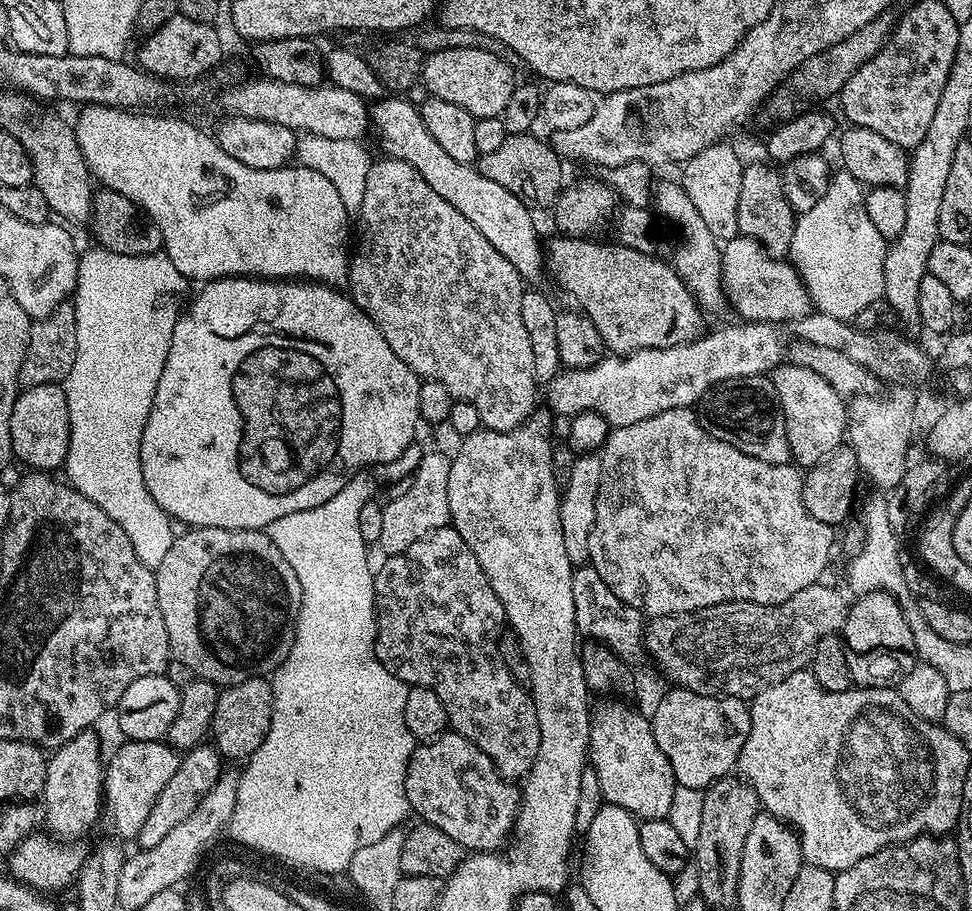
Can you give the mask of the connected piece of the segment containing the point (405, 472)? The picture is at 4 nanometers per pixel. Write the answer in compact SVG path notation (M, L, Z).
M413 442L410 446L406 446L406 450L402 450L402 454L398 454L398 458L394 458L394 462L386 462L385 464L377 464L374 471L365 470L358 473L357 476L350 482L346 482L346 486L342 486L342 490L338 490L338 494L334 494L334 498L330 498L330 502L322 502L322 506L314 506L310 510L298 510L298 514L286 514L286 518L278 518L273 524L268 525L266 531L268 537L274 542L274 546L278 546L278 550L282 550L282 558L286 558L286 562L290 562L290 566L294 570L294 574L298 574L298 582L302 586L302 598L300 599L300 613L296 619L296 637L292 643L290 654L280 663L279 668L271 673L270 683L272 686L272 721L270 722L270 730L266 734L266 738L262 742L262 746L258 746L258 750L254 750L254 754L248 757L246 763L243 765L244 772L239 773L240 781L238 782L238 798L234 806L234 814L232 821L228 824L227 831L232 832L232 836L240 844L245 844L248 848L253 848L256 852L265 852L268 856L277 856L280 860L289 860L292 864L301 864L304 868L313 868L316 872L340 872L343 873L354 858L354 854L358 854L358 850L362 850L362 846L370 846L370 842L378 842L378 838L386 838L388 832L397 831L401 827L407 816L410 816L410 809L408 807L408 799L406 798L406 770L408 763L412 757L412 749L414 741L410 730L406 730L406 718L404 711L406 710L406 694L409 690L409 685L403 684L401 680L394 674L390 674L390 670L386 670L386 666L382 666L382 662L376 656L376 582L374 579L374 568L368 565L368 552L362 533L358 530L358 514L362 514L362 506L366 501L373 499L377 494L376 480L383 486L388 486L395 481L407 481L411 477L413 470L418 466L418 462L424 457L425 449L419 448L419 443Z

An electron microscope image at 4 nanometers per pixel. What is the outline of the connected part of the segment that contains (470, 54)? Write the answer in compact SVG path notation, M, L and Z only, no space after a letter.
M455 48L438 50L423 61L422 84L428 96L442 98L442 102L454 102L462 106L477 120L501 117L508 101L518 85L513 65L486 50Z

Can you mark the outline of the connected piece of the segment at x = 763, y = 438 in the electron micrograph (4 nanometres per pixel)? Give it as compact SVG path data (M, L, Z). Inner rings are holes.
M768 376L734 378L711 388L698 405L698 419L715 440L734 445L742 454L750 454L750 458L762 458L762 462L771 464L787 464L792 460L786 422Z

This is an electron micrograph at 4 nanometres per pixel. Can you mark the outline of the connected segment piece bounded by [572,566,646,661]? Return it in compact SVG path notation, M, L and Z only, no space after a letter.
M580 566L573 571L574 582L574 610L576 611L576 626L579 635L591 638L597 643L605 644L614 654L621 656L623 660L631 661L632 656L645 651L644 630L646 627L645 617L634 606L624 604L598 578L598 570L590 566Z

